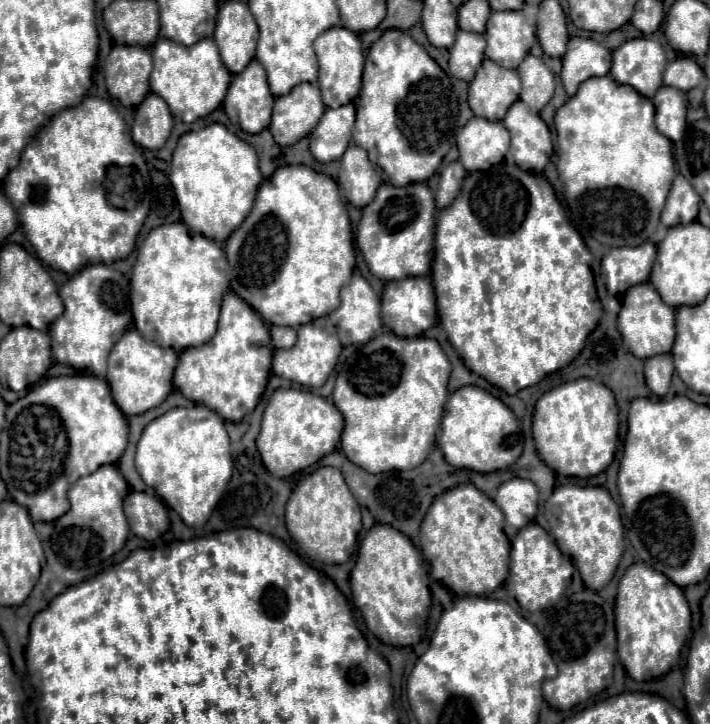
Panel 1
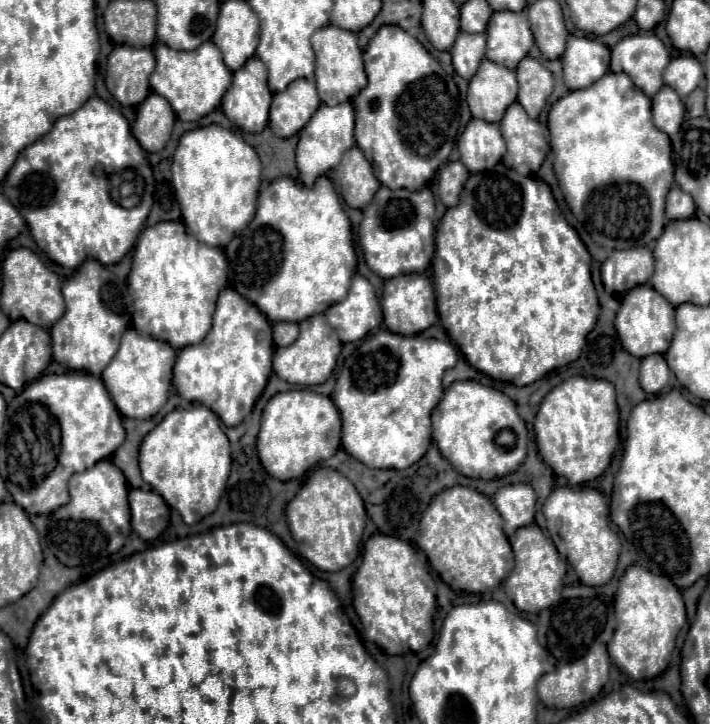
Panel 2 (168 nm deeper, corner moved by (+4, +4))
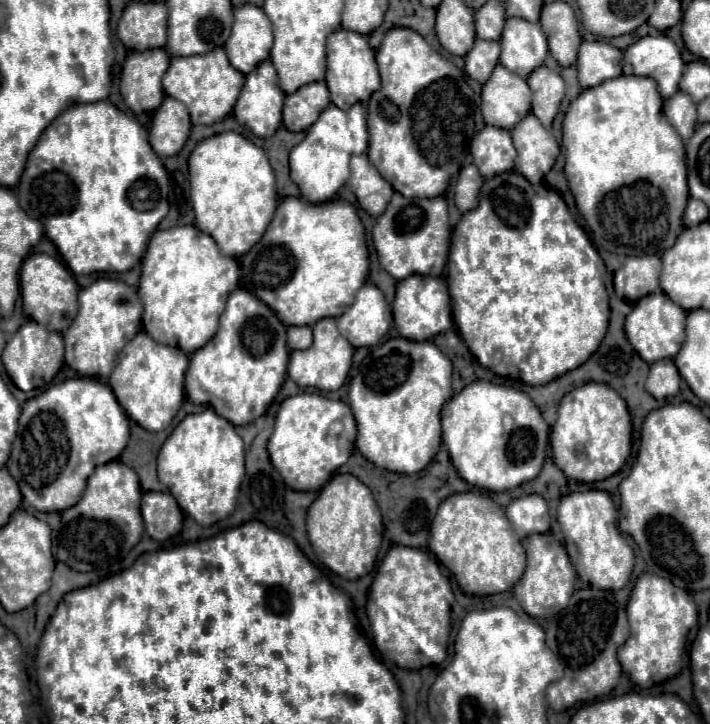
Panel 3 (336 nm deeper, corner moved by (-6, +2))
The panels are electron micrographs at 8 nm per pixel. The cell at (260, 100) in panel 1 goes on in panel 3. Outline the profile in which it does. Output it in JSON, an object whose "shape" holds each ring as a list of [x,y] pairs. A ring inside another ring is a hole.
{"shape":[[[267,60],[267,62],[261,62],[251,74],[247,74],[247,80],[245,80],[245,86],[241,90],[241,96],[235,104],[235,118],[239,124],[247,126],[255,136],[259,138],[269,138],[275,134],[275,130],[279,128],[281,124],[281,108],[283,108],[283,100],[285,100],[285,92],[279,88],[279,82],[277,82],[277,72],[275,72],[275,66]]]}

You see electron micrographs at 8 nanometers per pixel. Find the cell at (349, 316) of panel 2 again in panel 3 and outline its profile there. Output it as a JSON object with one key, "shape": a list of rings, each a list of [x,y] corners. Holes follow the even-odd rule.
{"shape":[[[371,282],[359,290],[355,302],[337,318],[339,332],[353,348],[375,346],[387,334],[391,322],[389,304],[383,292]]]}

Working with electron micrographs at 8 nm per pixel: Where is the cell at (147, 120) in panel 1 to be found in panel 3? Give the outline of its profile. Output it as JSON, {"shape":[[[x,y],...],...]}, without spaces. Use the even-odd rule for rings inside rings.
{"shape":[[[165,98],[163,104],[155,110],[151,128],[149,128],[149,142],[157,156],[175,156],[191,130],[191,120],[187,106],[175,98]]]}

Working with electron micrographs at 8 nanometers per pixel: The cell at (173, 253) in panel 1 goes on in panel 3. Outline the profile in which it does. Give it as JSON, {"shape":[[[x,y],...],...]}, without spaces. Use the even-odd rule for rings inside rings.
{"shape":[[[194,225],[157,230],[149,240],[143,266],[141,266],[141,280],[139,280],[139,298],[145,306],[143,312],[145,332],[151,338],[155,338],[155,342],[179,346],[187,354],[199,350],[199,346],[205,346],[215,336],[215,330],[219,328],[219,316],[223,312],[227,296],[231,294],[231,290],[238,287],[239,271],[237,260],[221,254],[215,240],[209,234],[203,234]]]}

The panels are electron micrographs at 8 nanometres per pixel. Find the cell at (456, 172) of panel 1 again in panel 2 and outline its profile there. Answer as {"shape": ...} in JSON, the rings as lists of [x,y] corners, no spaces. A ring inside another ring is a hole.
{"shape":[[[449,162],[439,174],[439,198],[441,202],[451,208],[459,204],[459,194],[463,184],[467,182],[469,172],[461,162]]]}

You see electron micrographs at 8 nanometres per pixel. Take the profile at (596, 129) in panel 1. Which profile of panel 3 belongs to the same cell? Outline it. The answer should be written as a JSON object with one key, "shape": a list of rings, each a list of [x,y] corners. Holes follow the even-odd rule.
{"shape":[[[619,76],[595,88],[583,90],[575,102],[571,102],[565,114],[563,148],[569,188],[575,196],[581,216],[587,220],[587,226],[597,240],[595,244],[613,254],[625,256],[661,256],[663,250],[673,246],[675,238],[683,230],[681,216],[689,198],[685,146],[663,114],[663,98],[657,92],[655,80],[643,76]]]}

